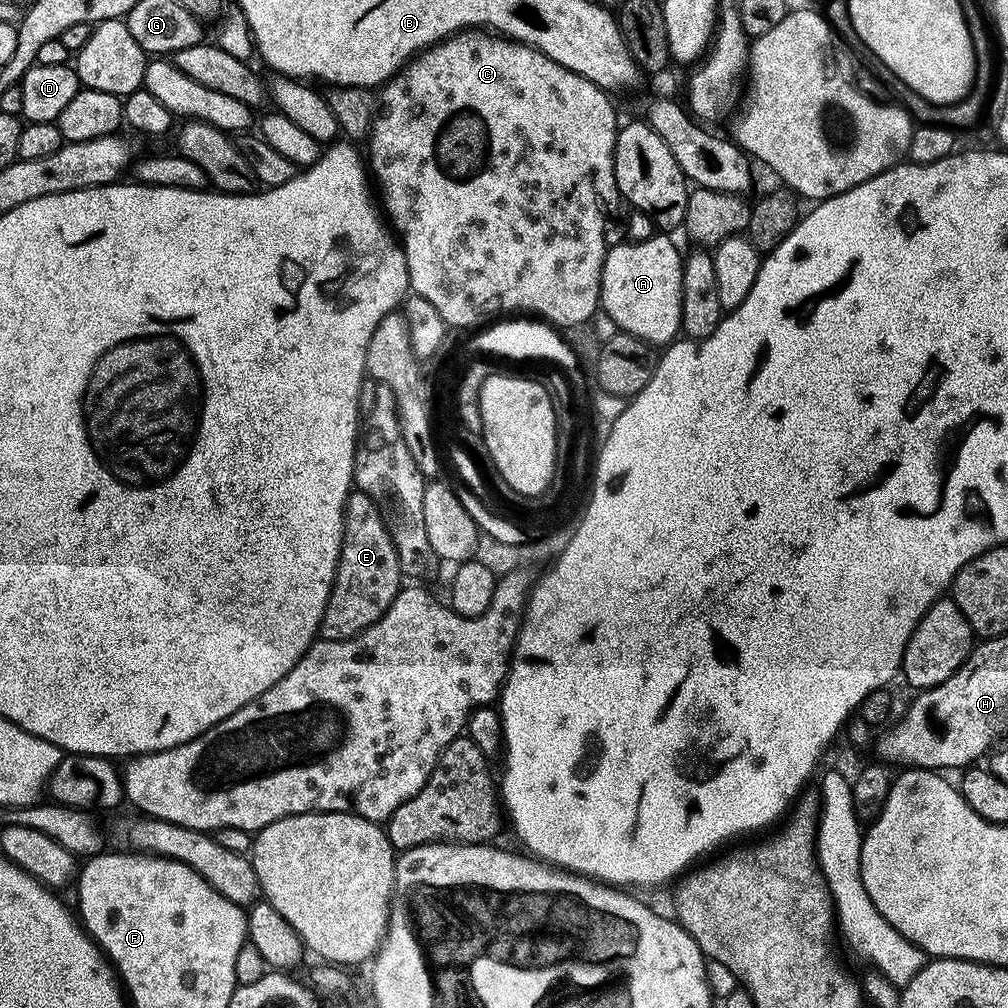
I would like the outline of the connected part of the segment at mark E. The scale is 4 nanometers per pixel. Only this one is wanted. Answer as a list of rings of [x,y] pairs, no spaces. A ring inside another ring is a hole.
[[[364,490],[349,493],[344,508],[344,540],[326,610],[317,635],[328,641],[350,640],[374,624],[400,592],[404,570],[383,513]]]

